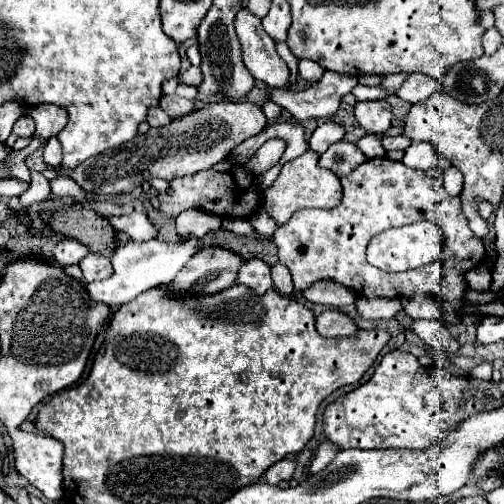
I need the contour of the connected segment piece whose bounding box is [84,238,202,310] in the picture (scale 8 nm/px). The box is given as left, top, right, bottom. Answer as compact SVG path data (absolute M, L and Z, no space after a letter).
M190 238L190 240L180 240L180 242L164 242L164 240L148 240L148 242L130 242L122 248L116 248L112 254L112 266L114 272L110 278L100 280L100 282L86 282L84 288L94 302L102 302L110 306L110 310L132 302L138 294L160 286L168 284L176 278L176 274L184 268L184 264L200 250L202 240L200 238Z

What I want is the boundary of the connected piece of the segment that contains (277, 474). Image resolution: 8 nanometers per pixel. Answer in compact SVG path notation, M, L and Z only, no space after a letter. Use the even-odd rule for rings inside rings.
M284 458L284 460L276 462L274 466L270 466L270 468L266 470L266 482L278 484L280 480L290 480L292 474L294 474L294 468L296 468L294 460L292 460L292 458Z

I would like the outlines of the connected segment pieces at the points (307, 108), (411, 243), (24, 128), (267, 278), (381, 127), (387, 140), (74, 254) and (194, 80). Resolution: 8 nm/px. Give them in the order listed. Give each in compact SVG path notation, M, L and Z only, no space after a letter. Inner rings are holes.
M326 72L320 82L302 92L294 92L290 88L268 88L268 100L276 102L282 110L288 110L298 120L328 120L340 108L343 96L352 92L356 84L356 76Z
M418 222L418 224L408 224L402 228L390 228L380 234L376 234L370 244L368 244L368 262L380 270L412 270L420 268L424 264L434 262L440 256L440 244L442 244L442 230L436 228L432 222Z
M22 116L12 130L16 136L34 136L34 120L30 116Z
M252 258L248 260L242 270L238 272L238 284L246 284L248 288L252 288L256 294L264 294L268 292L274 282L272 282L272 274L270 274L270 264L266 264L260 258Z
M386 100L358 102L354 106L354 116L358 124L370 134L382 134L384 130L390 128L390 120L392 120L390 104Z
M382 136L382 146L384 150L406 150L410 146L410 138L406 136Z
M68 238L68 240L62 240L56 244L52 258L54 258L54 264L68 266L68 264L78 264L88 252L90 250L84 244L80 244L74 238Z
M190 66L188 70L184 70L184 72L180 74L180 82L192 84L192 86L202 84L202 70L200 70L200 68L196 68L196 66Z

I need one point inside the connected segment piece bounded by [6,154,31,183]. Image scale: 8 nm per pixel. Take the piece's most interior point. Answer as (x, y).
(19, 170)

